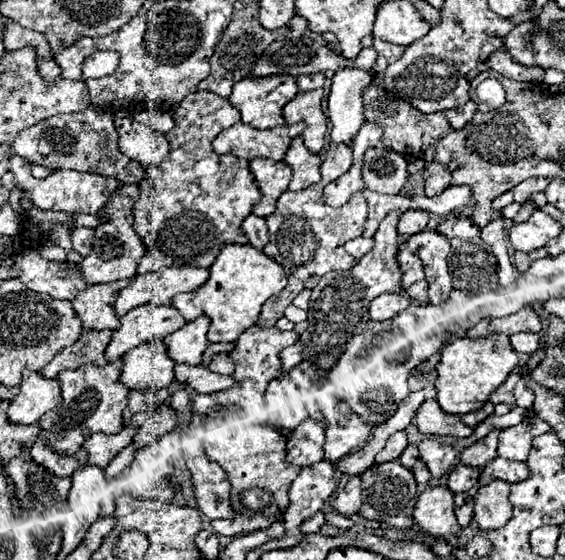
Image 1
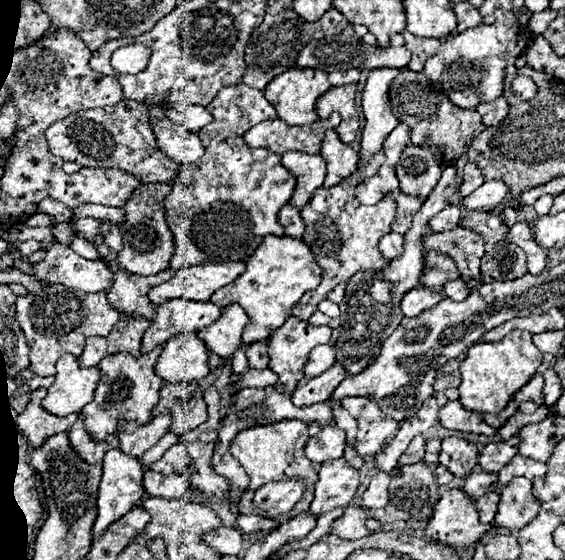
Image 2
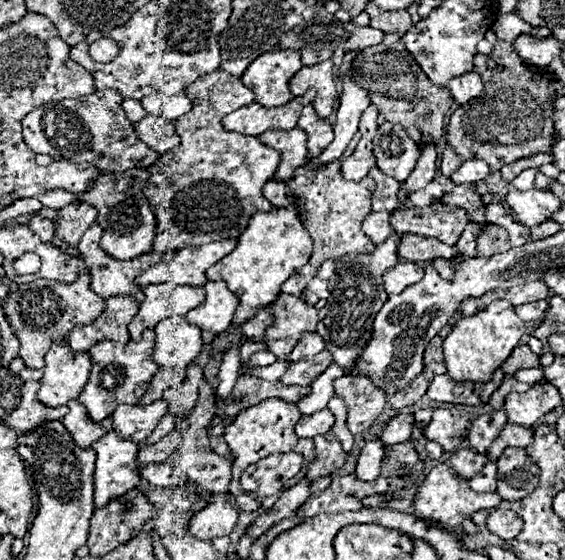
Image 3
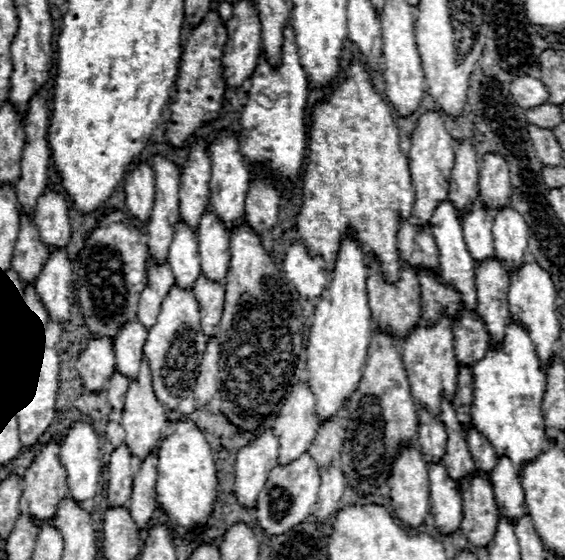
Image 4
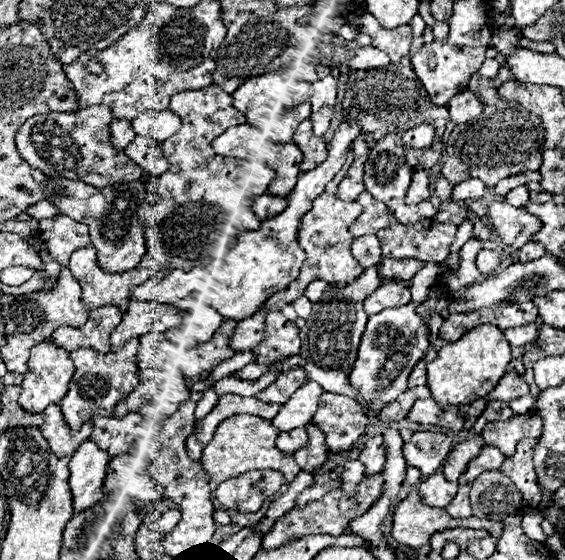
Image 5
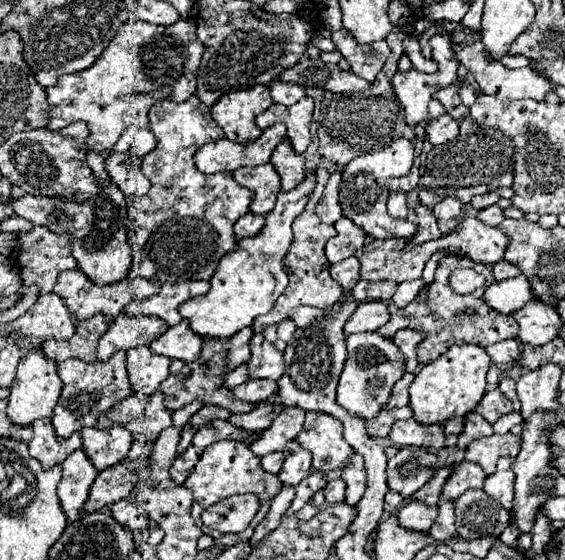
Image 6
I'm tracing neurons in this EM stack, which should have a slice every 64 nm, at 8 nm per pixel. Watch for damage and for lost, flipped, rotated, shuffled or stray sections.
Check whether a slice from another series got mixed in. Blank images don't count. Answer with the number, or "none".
4

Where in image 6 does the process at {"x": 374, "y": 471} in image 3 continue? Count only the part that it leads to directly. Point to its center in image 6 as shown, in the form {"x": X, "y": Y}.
{"x": 336, "y": 490}

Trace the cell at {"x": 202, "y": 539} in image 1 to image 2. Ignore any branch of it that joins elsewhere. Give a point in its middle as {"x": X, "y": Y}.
{"x": 225, "y": 540}

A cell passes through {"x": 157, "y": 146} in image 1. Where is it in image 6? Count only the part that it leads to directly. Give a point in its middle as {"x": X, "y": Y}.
{"x": 125, "y": 170}

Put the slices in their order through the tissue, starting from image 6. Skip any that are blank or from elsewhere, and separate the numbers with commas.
6, 5, 3, 2, 1

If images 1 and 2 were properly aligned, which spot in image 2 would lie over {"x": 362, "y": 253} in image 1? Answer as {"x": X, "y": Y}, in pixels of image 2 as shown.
{"x": 395, "y": 249}

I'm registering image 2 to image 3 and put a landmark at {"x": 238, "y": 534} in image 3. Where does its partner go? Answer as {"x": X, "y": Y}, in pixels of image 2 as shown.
{"x": 241, "y": 552}

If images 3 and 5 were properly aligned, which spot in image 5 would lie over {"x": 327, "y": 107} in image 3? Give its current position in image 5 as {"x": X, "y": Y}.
{"x": 323, "y": 127}

